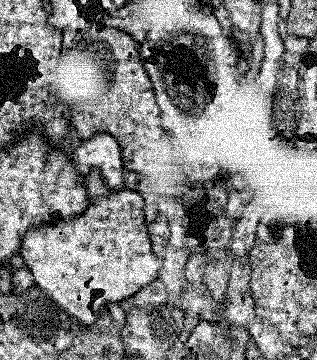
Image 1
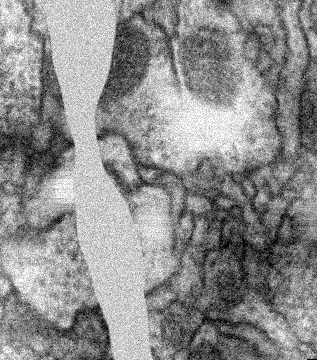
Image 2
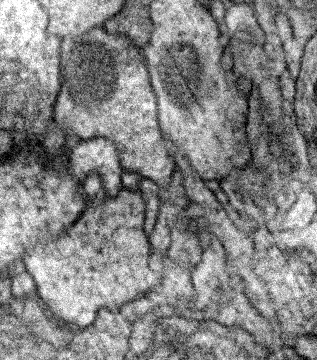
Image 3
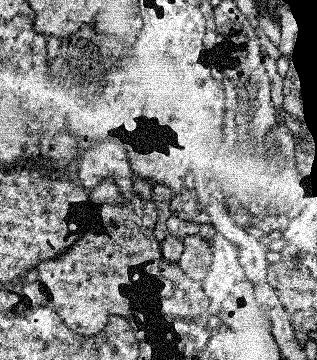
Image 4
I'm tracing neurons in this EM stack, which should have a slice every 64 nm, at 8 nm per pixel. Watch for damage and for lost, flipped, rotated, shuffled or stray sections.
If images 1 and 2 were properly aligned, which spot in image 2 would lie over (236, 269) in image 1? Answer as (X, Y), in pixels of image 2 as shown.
(254, 265)

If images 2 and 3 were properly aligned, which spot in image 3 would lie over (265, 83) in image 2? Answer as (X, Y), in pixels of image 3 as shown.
(239, 89)

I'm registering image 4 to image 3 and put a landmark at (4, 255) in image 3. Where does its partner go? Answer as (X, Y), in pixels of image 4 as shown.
(16, 260)

